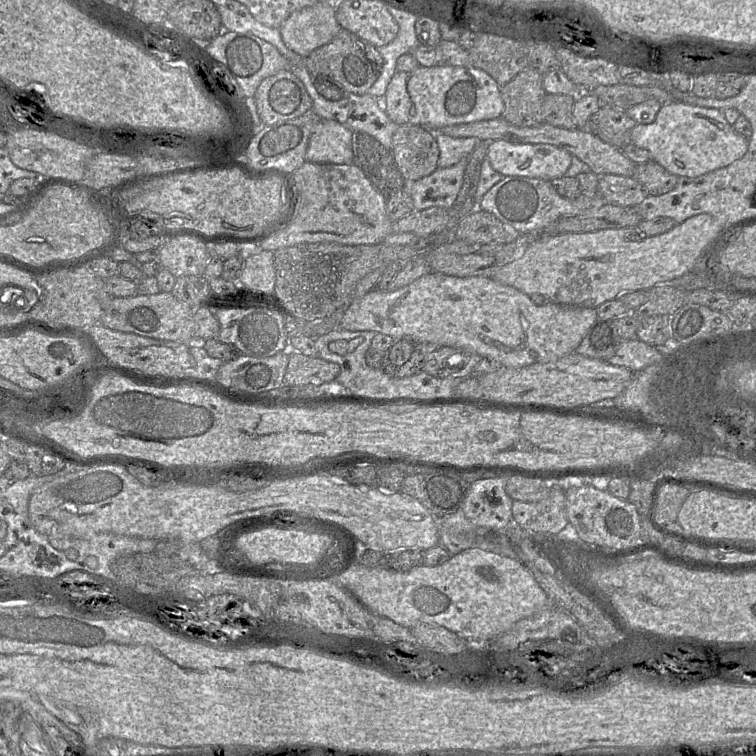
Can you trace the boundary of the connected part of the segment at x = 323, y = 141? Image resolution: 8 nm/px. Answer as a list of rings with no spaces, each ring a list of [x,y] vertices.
[[[320,120],[311,134],[305,160],[319,164],[352,164],[354,133],[333,120]]]

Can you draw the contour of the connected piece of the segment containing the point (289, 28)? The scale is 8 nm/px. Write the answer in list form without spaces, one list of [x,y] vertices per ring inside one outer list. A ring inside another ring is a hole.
[[[318,2],[294,12],[279,28],[285,45],[302,58],[328,44],[342,29],[336,19],[336,2]]]

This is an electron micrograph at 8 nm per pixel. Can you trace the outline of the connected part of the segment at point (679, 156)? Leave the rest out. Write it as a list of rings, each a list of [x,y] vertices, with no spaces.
[[[680,101],[663,104],[655,120],[650,124],[638,124],[631,132],[631,143],[646,149],[651,160],[678,177],[697,177],[726,167],[741,159],[748,149],[748,139],[735,131],[724,117],[723,110],[694,106]]]

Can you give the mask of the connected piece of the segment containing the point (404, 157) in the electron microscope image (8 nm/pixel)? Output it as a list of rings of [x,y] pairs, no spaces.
[[[399,125],[393,135],[393,158],[407,182],[429,176],[439,160],[434,131],[420,125]]]

